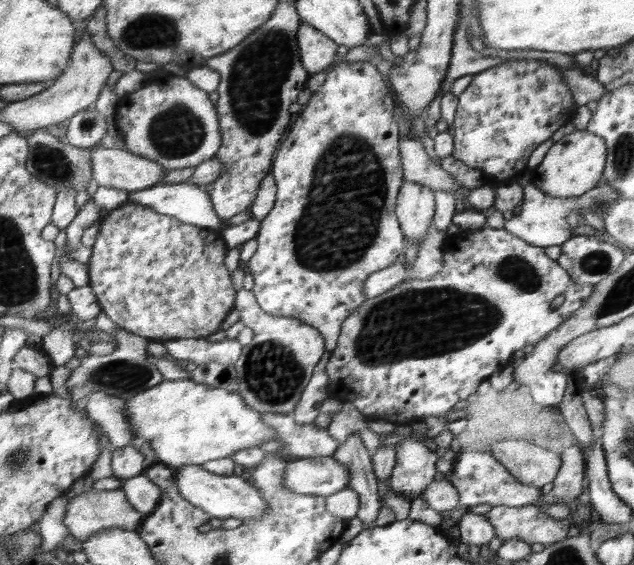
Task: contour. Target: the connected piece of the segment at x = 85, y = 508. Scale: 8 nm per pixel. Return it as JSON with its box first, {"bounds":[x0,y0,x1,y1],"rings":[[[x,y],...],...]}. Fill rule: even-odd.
{"bounds":[65,488,144,543],"rings":[[[121,488],[106,491],[93,489],[70,500],[65,524],[71,530],[71,534],[84,543],[98,535],[99,532],[105,532],[108,528],[137,530],[144,518],[142,512],[130,504],[129,498]]]}

